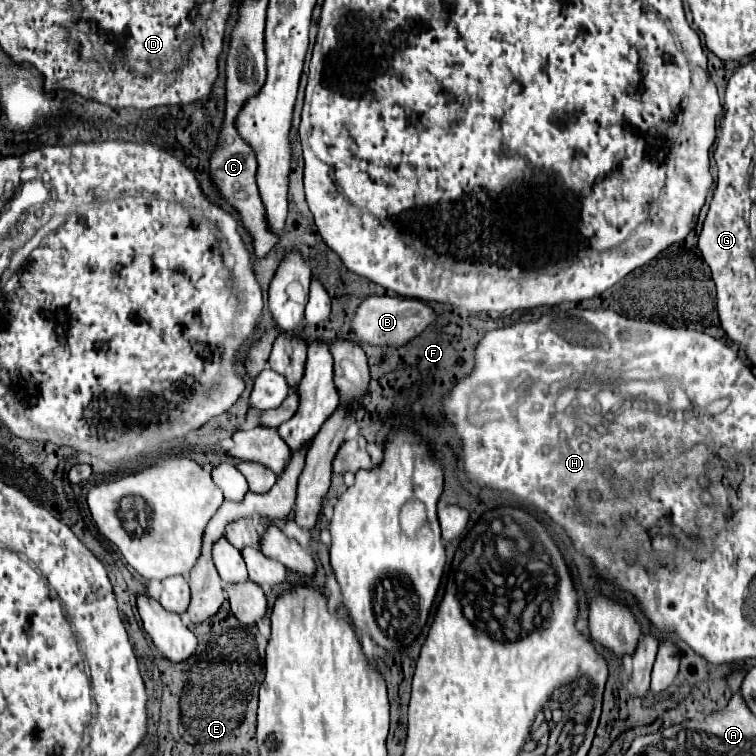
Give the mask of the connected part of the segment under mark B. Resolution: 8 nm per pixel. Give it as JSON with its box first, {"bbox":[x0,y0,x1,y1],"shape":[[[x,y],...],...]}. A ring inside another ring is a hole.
{"bbox":[351,296,433,348],"shape":[[[369,296],[355,310],[351,318],[351,332],[355,334],[355,340],[359,340],[359,344],[365,342],[381,348],[397,348],[419,336],[433,320],[433,310],[421,300],[403,296]]]}

